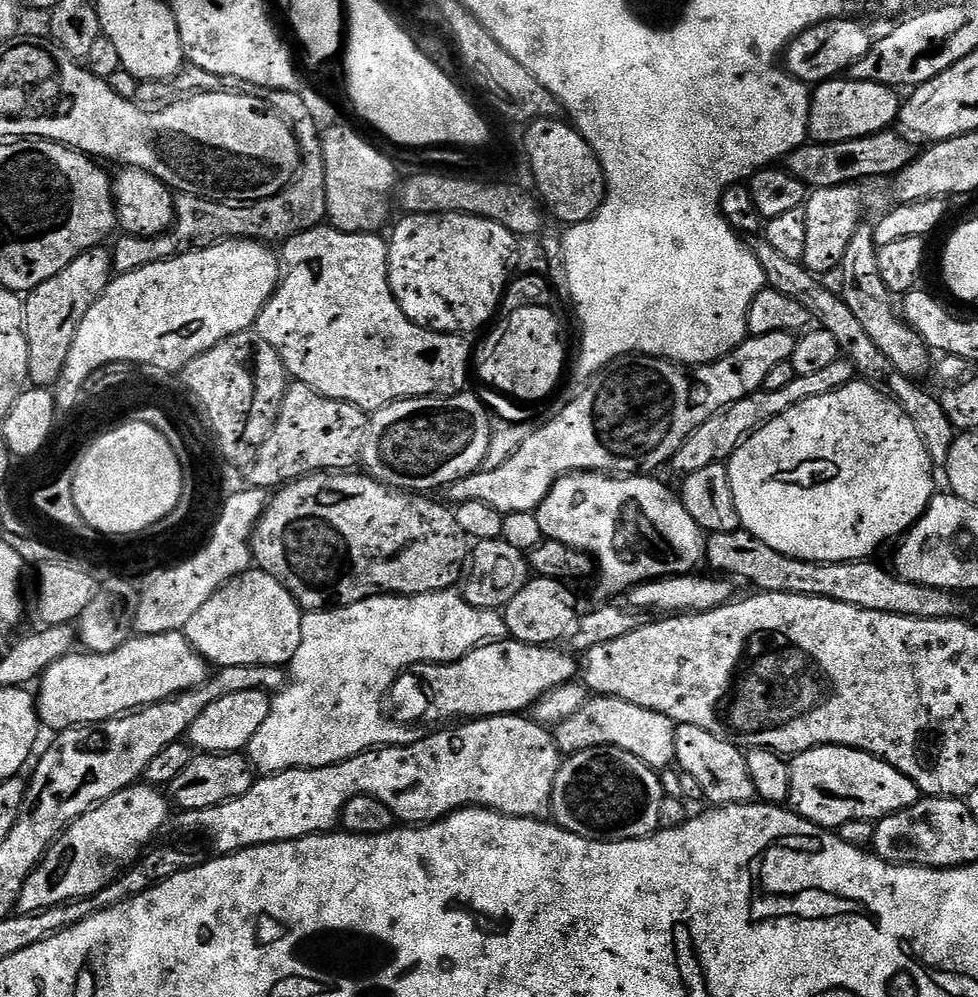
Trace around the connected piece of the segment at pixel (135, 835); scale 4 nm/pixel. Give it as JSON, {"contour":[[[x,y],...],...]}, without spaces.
{"contour":[[[137,782],[106,798],[97,808],[82,814],[48,847],[44,859],[26,878],[26,886],[22,886],[20,895],[19,911],[38,912],[41,908],[58,906],[71,900],[85,900],[101,892],[163,830],[168,820],[168,808],[169,797],[159,787]]]}

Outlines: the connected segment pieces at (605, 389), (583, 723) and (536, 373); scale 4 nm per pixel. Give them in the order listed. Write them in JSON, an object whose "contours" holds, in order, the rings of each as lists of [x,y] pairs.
{"contours":[[[[775,332],[774,334],[762,334],[761,336],[749,335],[748,339],[743,340],[739,346],[731,352],[730,355],[724,356],[721,360],[715,360],[713,364],[698,364],[689,371],[685,365],[676,364],[672,360],[661,360],[654,356],[641,356],[633,354],[623,358],[617,358],[611,364],[601,368],[591,380],[583,385],[584,388],[577,394],[576,400],[572,400],[549,424],[544,424],[540,429],[529,431],[526,442],[522,442],[522,446],[518,446],[518,450],[514,450],[514,454],[510,458],[506,458],[506,462],[502,462],[502,466],[498,466],[498,470],[481,470],[479,472],[471,472],[466,478],[462,478],[458,482],[448,485],[446,489],[447,499],[453,505],[462,502],[486,502],[486,506],[494,506],[494,510],[503,512],[535,512],[539,508],[541,502],[546,498],[546,494],[554,486],[554,482],[558,482],[563,476],[567,476],[569,472],[599,472],[601,474],[652,474],[669,463],[672,455],[678,450],[678,446],[682,446],[682,442],[686,442],[686,438],[690,438],[690,434],[694,434],[694,430],[698,430],[698,426],[702,426],[702,422],[706,422],[706,418],[710,418],[714,414],[718,414],[724,408],[730,407],[734,402],[738,402],[742,398],[746,398],[750,394],[759,392],[766,382],[766,374],[770,374],[770,370],[774,370],[774,366],[778,366],[778,362],[786,362],[792,359],[794,354],[794,346],[797,337],[790,332]]],[[[593,695],[570,718],[555,725],[554,735],[558,750],[565,757],[578,754],[582,750],[614,746],[634,753],[646,766],[657,770],[673,767],[676,764],[674,750],[674,734],[676,723],[666,714],[658,714],[654,710],[646,710],[642,706],[634,706],[634,702],[626,702],[613,696]]],[[[526,306],[526,310],[507,313],[504,321],[489,334],[480,348],[480,357],[475,357],[474,372],[484,384],[513,396],[516,400],[544,400],[556,388],[564,372],[564,336],[560,333],[560,320],[551,307]]]]}

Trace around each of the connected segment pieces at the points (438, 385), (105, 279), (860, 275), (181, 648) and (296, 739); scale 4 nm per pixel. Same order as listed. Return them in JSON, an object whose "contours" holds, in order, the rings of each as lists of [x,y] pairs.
{"contours":[[[[321,226],[291,236],[288,240],[283,241],[282,248],[284,248],[284,252],[282,251],[280,284],[276,288],[276,293],[268,299],[267,306],[261,310],[254,330],[259,336],[266,338],[266,342],[270,342],[270,346],[274,346],[278,358],[282,358],[284,369],[287,370],[293,381],[318,390],[318,394],[322,394],[326,398],[350,402],[369,414],[391,404],[397,404],[399,400],[413,400],[419,396],[454,396],[469,387],[470,356],[468,360],[468,344],[464,341],[467,339],[460,334],[431,332],[428,328],[418,326],[410,318],[406,318],[402,306],[398,306],[388,281],[388,242],[383,235],[375,232],[339,232],[337,228]]],[[[107,247],[91,248],[86,254],[74,258],[66,270],[54,274],[42,282],[24,300],[24,333],[28,343],[28,382],[34,388],[51,389],[60,381],[70,346],[74,346],[74,334],[86,310],[106,290],[109,280],[113,279],[112,253]]],[[[861,222],[858,230],[854,230],[854,238],[850,238],[850,246],[846,246],[846,258],[842,258],[840,267],[844,273],[844,284],[841,296],[844,297],[846,306],[858,314],[858,322],[870,334],[874,346],[894,362],[897,370],[902,370],[910,379],[917,382],[923,381],[927,372],[934,368],[934,356],[928,343],[904,321],[903,315],[892,305],[894,294],[882,282],[882,274],[878,274],[878,249],[874,242],[874,227],[871,223]]],[[[183,632],[170,634],[133,635],[133,640],[117,643],[114,651],[106,654],[93,652],[85,654],[76,650],[55,660],[44,669],[44,675],[38,681],[40,692],[35,693],[36,710],[40,713],[40,723],[45,729],[78,728],[82,724],[101,724],[113,720],[116,716],[127,716],[137,708],[148,704],[157,704],[163,700],[175,698],[180,692],[197,688],[210,675],[210,665],[200,656]]],[[[456,590],[431,592],[421,596],[393,596],[391,594],[369,596],[368,599],[362,602],[354,602],[345,608],[329,608],[323,612],[304,612],[303,617],[302,642],[298,642],[298,650],[290,665],[290,679],[279,692],[272,696],[270,714],[266,718],[266,722],[262,722],[258,734],[254,734],[254,738],[250,738],[246,749],[246,755],[251,760],[253,769],[260,774],[285,772],[291,768],[325,768],[331,764],[340,764],[344,760],[354,758],[358,754],[373,748],[412,744],[418,738],[417,729],[407,724],[397,724],[395,720],[386,715],[385,700],[397,676],[404,669],[411,668],[413,664],[451,664],[453,660],[461,660],[465,654],[472,652],[482,644],[494,640],[503,640],[508,636],[508,627],[505,626],[504,617],[499,611],[478,609],[477,606],[472,606],[464,600],[461,593]]]]}

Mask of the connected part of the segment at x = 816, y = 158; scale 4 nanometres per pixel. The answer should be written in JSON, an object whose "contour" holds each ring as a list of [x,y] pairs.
{"contour":[[[896,130],[870,134],[866,138],[854,138],[850,142],[818,144],[809,142],[786,157],[786,167],[794,178],[802,181],[810,190],[829,188],[843,184],[856,184],[860,180],[872,180],[875,176],[895,177],[918,155],[918,148],[909,137]]]}

